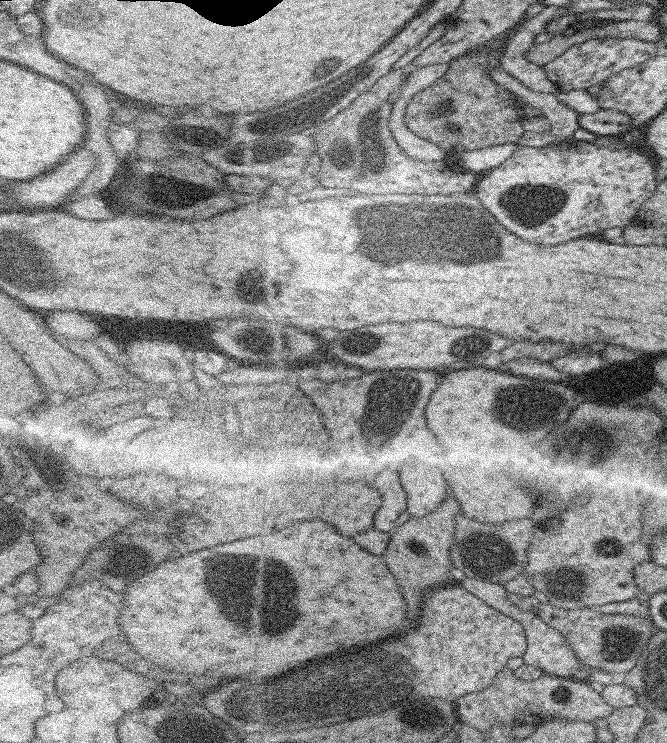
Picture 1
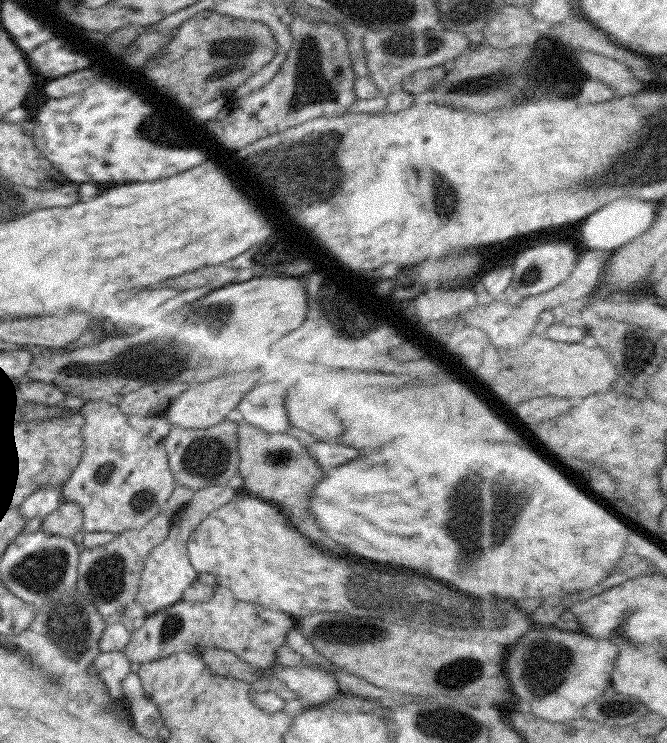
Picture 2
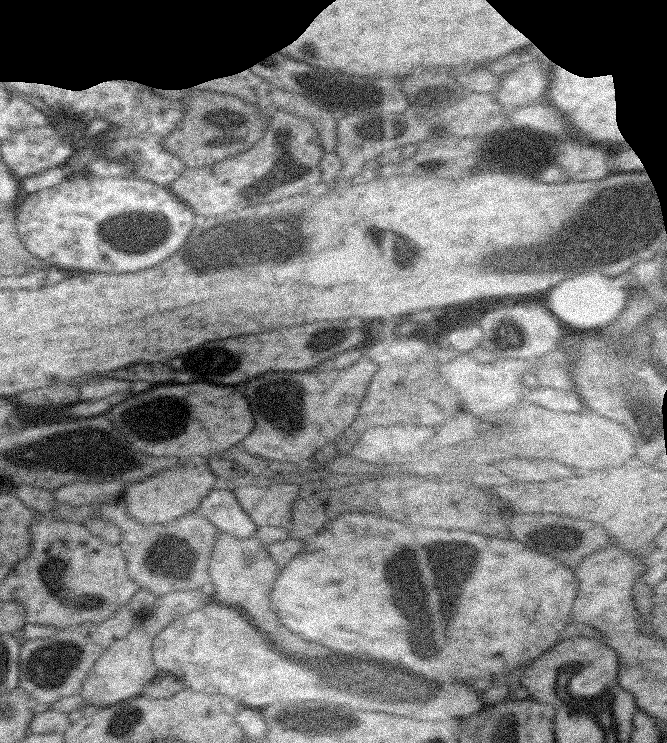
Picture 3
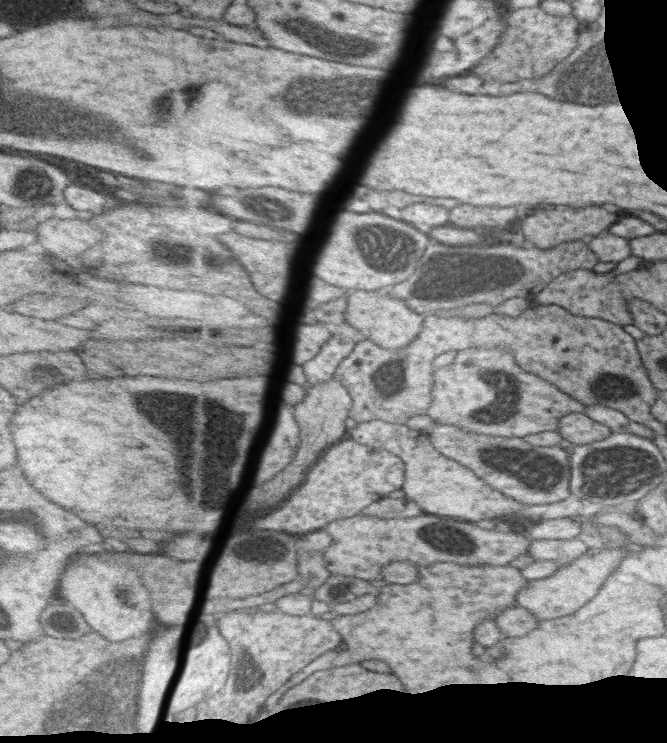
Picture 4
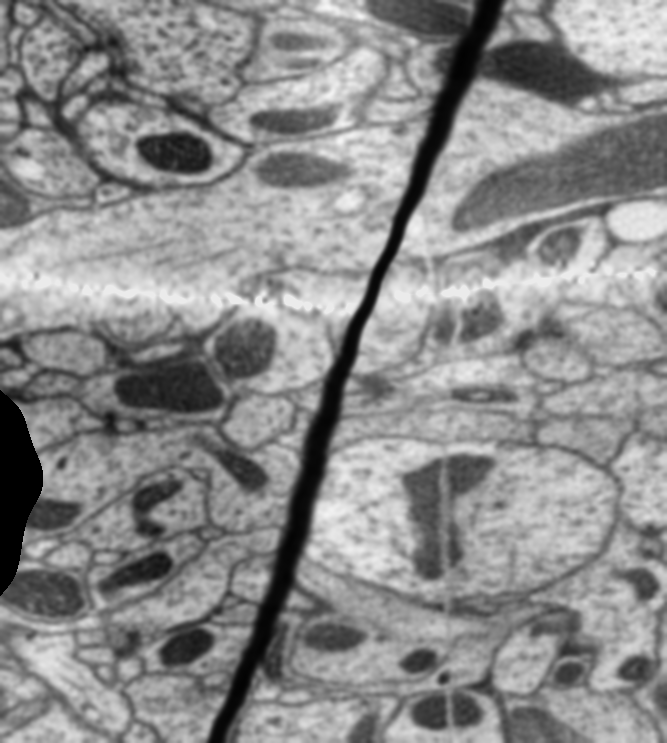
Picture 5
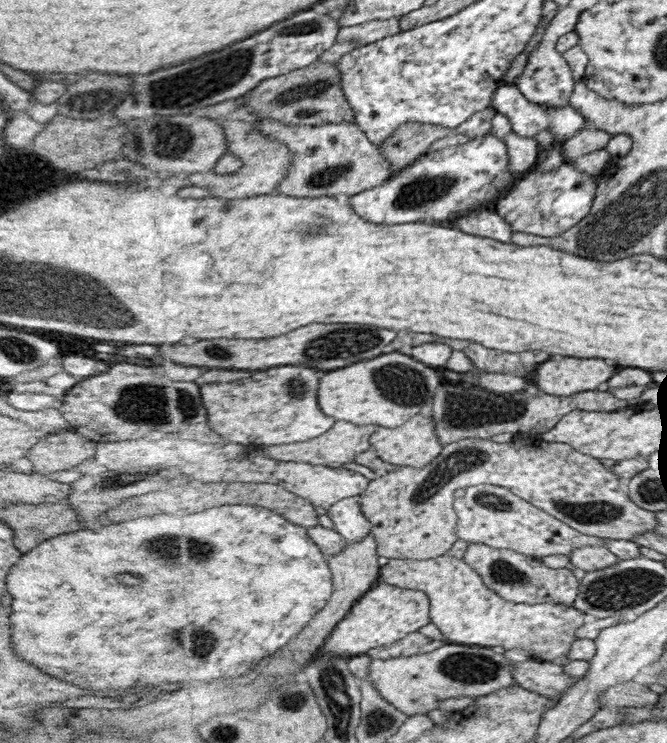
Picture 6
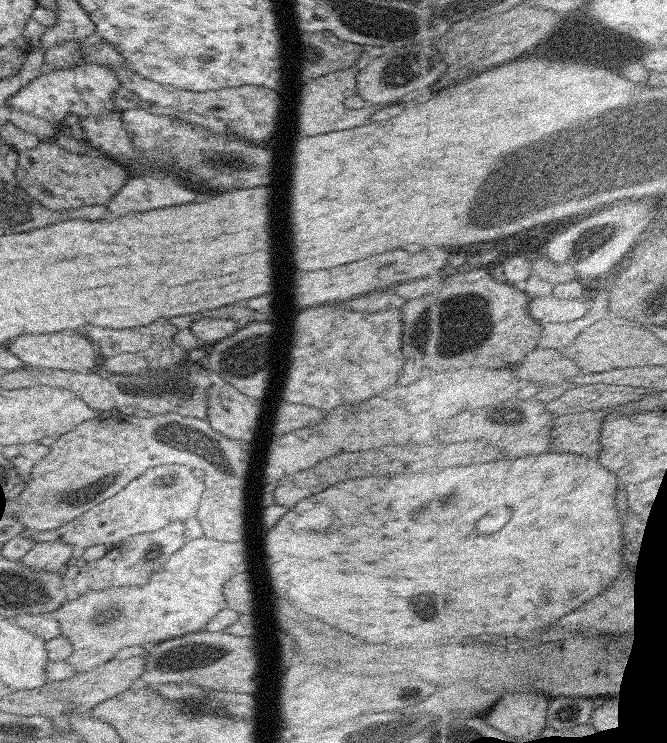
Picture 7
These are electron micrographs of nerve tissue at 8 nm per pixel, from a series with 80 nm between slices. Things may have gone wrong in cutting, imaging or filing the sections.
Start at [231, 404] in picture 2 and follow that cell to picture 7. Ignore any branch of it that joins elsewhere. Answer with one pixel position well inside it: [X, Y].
[230, 413]

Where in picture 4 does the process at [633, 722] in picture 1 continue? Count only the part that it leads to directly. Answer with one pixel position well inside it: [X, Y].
[562, 551]

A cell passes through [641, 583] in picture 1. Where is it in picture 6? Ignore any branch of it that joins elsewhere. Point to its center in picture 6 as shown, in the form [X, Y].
[586, 559]

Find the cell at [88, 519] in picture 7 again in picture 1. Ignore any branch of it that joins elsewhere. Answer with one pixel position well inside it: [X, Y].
[586, 560]

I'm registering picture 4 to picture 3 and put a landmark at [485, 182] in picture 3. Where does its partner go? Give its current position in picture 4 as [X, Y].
[69, 35]

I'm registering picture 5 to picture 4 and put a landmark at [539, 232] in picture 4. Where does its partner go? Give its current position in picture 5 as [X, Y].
[93, 354]

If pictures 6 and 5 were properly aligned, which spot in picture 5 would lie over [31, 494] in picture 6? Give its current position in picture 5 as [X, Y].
[594, 401]

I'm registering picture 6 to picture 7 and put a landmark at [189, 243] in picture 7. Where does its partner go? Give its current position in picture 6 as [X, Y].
[444, 268]

